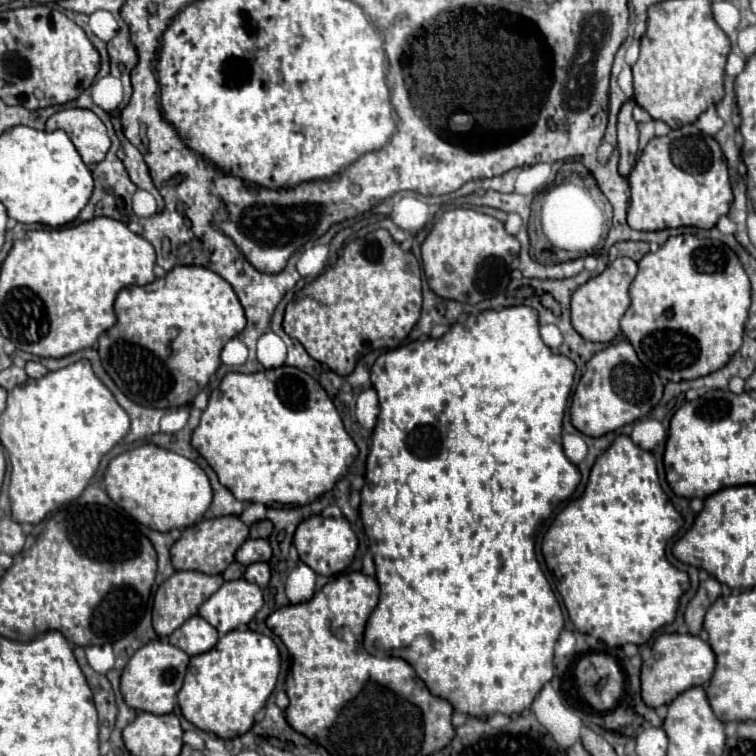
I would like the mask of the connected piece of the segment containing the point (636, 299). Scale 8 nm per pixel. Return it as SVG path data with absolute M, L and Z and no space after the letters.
M695 235L669 237L655 253L647 253L639 261L639 273L629 289L631 307L621 319L621 331L635 347L643 365L669 381L685 381L709 375L721 369L741 347L745 321L751 305L749 277L725 243L715 239L699 239Z

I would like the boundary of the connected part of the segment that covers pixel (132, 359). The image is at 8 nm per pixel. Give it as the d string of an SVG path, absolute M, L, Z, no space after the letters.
M177 265L165 277L155 279L149 285L133 285L119 291L115 301L117 323L99 337L99 357L109 377L131 397L131 401L147 407L185 407L193 397L209 383L209 377L221 365L221 349L233 337L237 337L245 325L243 307L233 287L207 267Z

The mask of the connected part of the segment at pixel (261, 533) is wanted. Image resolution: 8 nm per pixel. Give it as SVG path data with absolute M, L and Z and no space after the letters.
M263 519L263 521L251 525L251 537L253 537L253 539L267 539L269 533L271 533L271 529L273 529L271 521Z

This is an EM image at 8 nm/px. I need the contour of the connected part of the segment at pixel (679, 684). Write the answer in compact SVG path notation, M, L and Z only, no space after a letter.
M665 633L659 635L651 647L651 657L643 661L641 669L641 695L649 707L671 703L679 693L703 685L711 679L715 669L715 653L707 641L691 633Z

